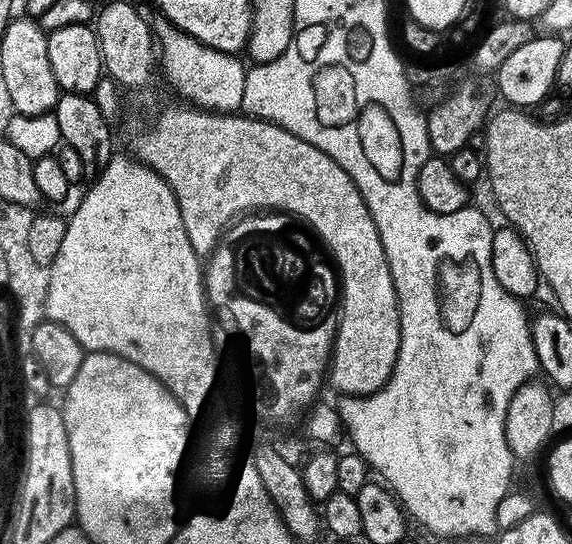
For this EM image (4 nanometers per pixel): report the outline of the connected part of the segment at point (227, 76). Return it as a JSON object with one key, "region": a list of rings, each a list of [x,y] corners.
{"region":[[[163,18],[157,21],[154,24],[154,40],[158,45],[158,64],[162,72],[164,68],[169,86],[180,95],[177,97],[209,112],[239,113],[242,109],[242,94],[246,90],[245,61],[239,55],[214,50],[190,38]]]}

